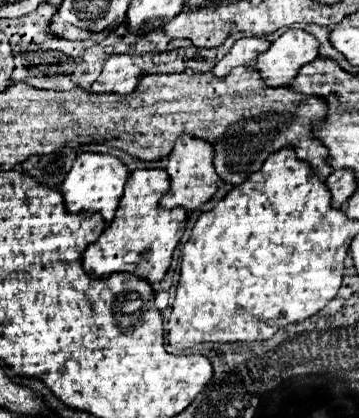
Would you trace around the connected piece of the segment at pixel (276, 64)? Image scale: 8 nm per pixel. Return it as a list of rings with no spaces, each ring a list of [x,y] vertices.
[[[289,28],[257,58],[255,68],[269,86],[287,86],[303,64],[319,56],[317,46],[313,34],[301,28]]]

